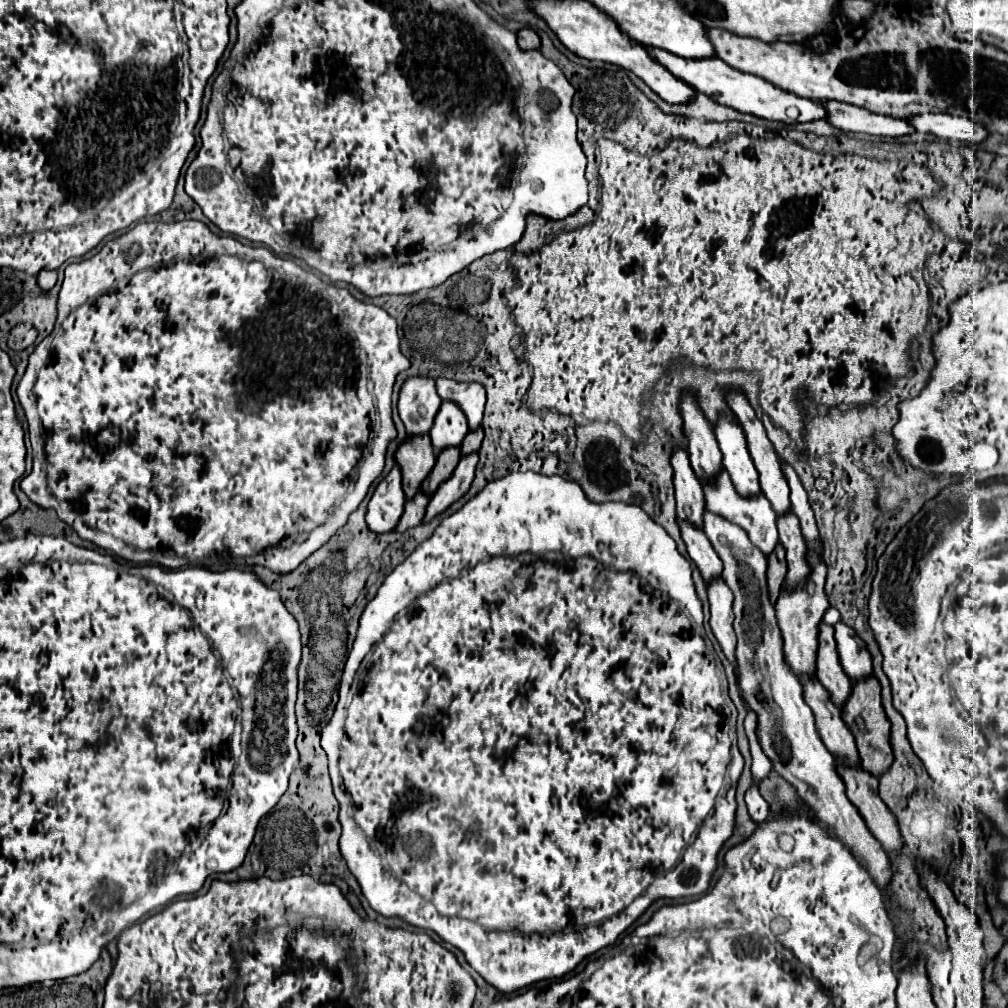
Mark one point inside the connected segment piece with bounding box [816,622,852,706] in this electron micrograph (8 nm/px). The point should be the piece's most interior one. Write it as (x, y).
(829, 671)

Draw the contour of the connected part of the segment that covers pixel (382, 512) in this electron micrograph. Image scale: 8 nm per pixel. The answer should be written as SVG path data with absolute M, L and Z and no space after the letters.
M392 468L390 474L376 486L374 496L368 502L366 522L372 532L392 532L404 512L406 496L402 492L402 474Z

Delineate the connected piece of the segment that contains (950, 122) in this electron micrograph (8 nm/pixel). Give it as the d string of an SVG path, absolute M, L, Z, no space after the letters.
M920 114L914 116L910 124L918 132L930 132L944 140L960 140L970 144L980 144L990 136L982 124L952 114Z

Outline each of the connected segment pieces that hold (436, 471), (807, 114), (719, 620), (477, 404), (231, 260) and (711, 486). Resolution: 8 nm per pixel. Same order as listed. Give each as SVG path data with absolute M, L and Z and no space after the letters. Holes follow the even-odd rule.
M458 446L440 450L438 456L436 456L436 466L428 474L428 478L422 482L422 490L432 496L438 490L438 486L452 476L452 472L454 472L454 468L456 468L460 458L462 458L462 454L460 454Z
M648 48L648 52L660 60L660 64L664 64L664 68L668 68L676 78L684 80L686 84L692 84L700 94L710 96L714 102L730 106L738 112L746 112L746 114L754 114L758 118L764 120L776 120L776 122L784 122L784 124L796 124L796 122L812 122L812 120L824 120L828 116L824 104L816 102L816 100L808 100L808 98L800 98L792 92L786 92L762 78L756 78L752 74L744 74L740 70L734 70L732 66L728 66L724 60L716 58L716 60L680 60L678 56L672 56L670 52L664 50L656 50L656 48Z
M714 578L706 584L708 588L708 600L710 600L710 626L720 642L726 658L736 666L736 634L732 628L734 622L734 612L732 612L732 602L734 594L732 590L724 584L722 578Z
M438 378L436 388L442 400L456 400L456 404L464 408L470 428L478 428L482 424L484 406L486 406L486 390L480 382L456 382L450 378Z
M182 220L182 222L140 222L138 226L134 226L132 230L128 230L126 234L108 240L102 250L98 254L94 254L92 258L86 258L82 262L74 262L64 270L64 282L60 288L60 296L58 296L58 320L56 326L52 330L50 336L46 336L34 350L34 354L30 356L28 368L24 378L18 384L18 398L20 404L24 406L24 410L28 414L30 408L34 408L36 420L34 426L34 442L42 442L44 446L44 454L42 450L34 450L34 462L32 462L32 472L22 478L20 488L24 490L24 494L38 504L40 508L52 508L56 510L58 518L66 524L70 524L80 538L94 542L96 546L104 548L104 550L112 550L116 556L128 560L128 562L152 562L164 568L184 568L184 566L202 566L208 570L226 570L232 566L266 566L272 572L278 574L288 574L292 572L300 562L304 562L312 552L316 552L322 544L328 542L328 538L346 524L348 516L358 508L358 504L364 500L368 488L372 486L372 482L382 474L384 468L384 454L386 454L386 446L392 438L396 438L396 428L392 422L392 386L396 380L396 374L406 370L410 366L410 360L400 352L400 338L396 332L396 320L382 310L380 306L374 304L366 304L356 300L348 290L344 288L336 288L330 286L326 282L322 282L320 278L316 278L314 272L308 272L304 268L300 268L296 262L292 260L284 260L276 254L272 254L266 248L250 248L240 244L238 240L234 240L232 236L218 236L214 234L206 224L196 222L196 220ZM360 366L368 368L368 372L360 372Z
M722 468L714 478L704 478L702 480L704 488L704 498L706 498L706 508L712 510L718 516L724 516L744 528L750 536L750 540L764 552L770 554L772 548L778 544L778 530L776 530L776 512L772 510L772 504L768 504L764 494L756 496L740 496L728 476L728 472Z

